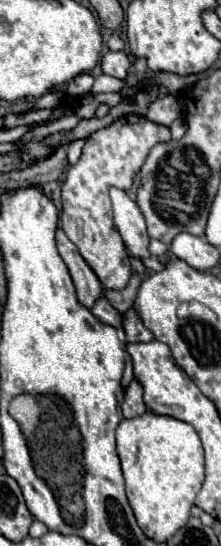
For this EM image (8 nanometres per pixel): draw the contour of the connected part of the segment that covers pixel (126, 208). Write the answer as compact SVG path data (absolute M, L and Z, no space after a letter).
M123 189L109 191L115 213L115 227L123 237L125 247L133 253L133 257L149 257L149 235L145 227L145 217L141 215L139 205L129 199Z

